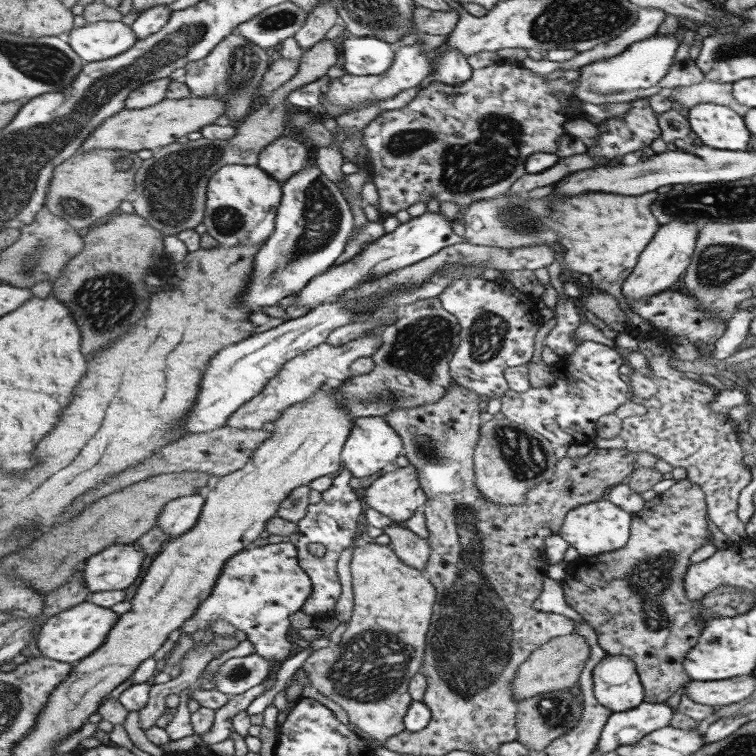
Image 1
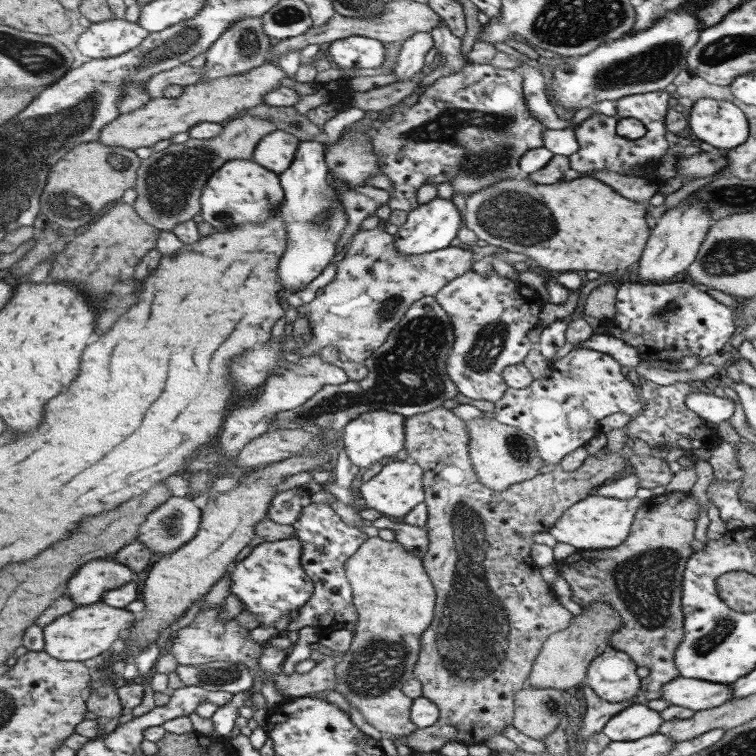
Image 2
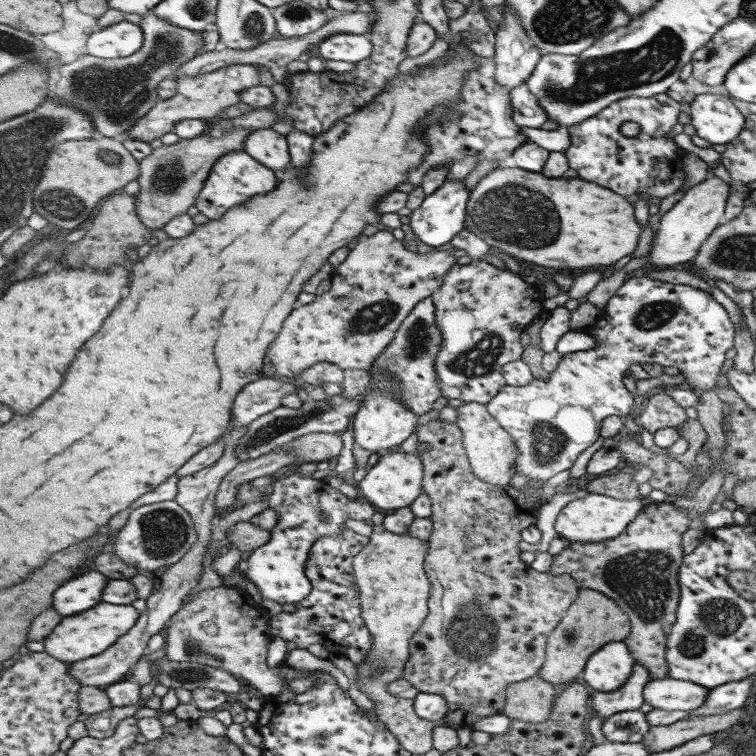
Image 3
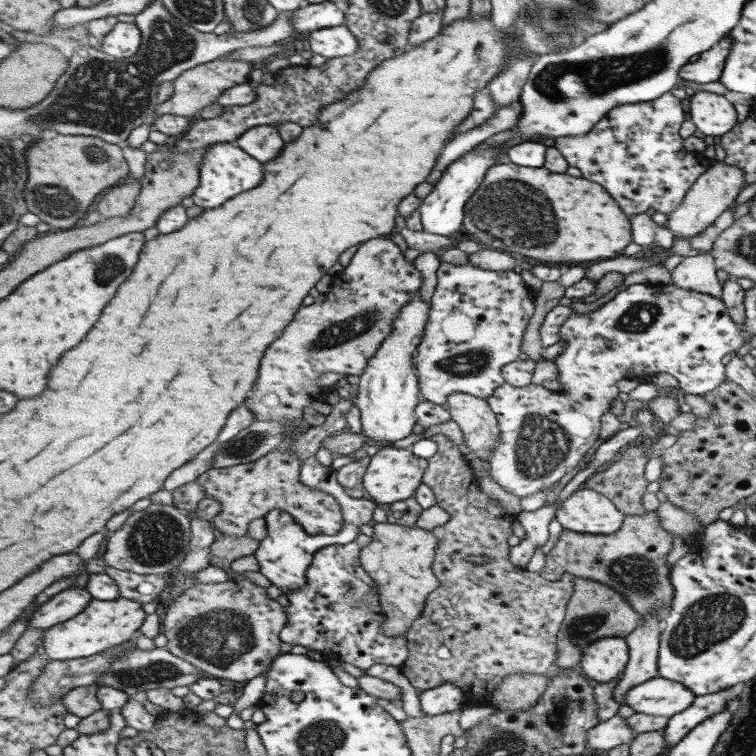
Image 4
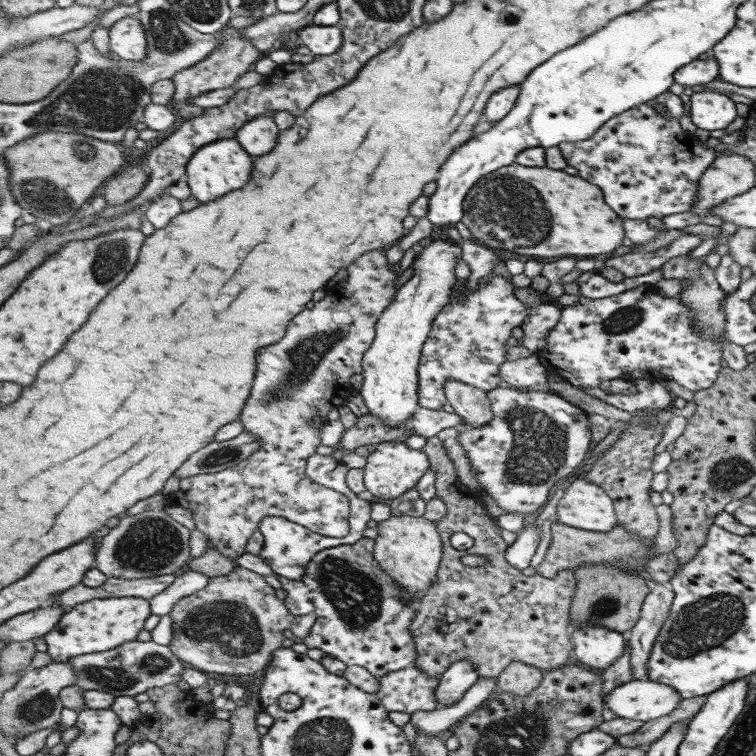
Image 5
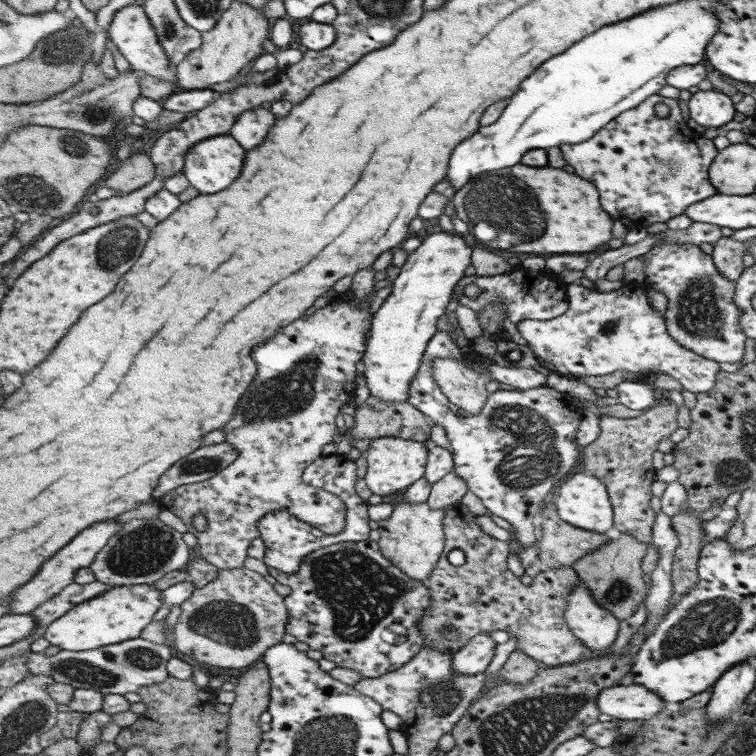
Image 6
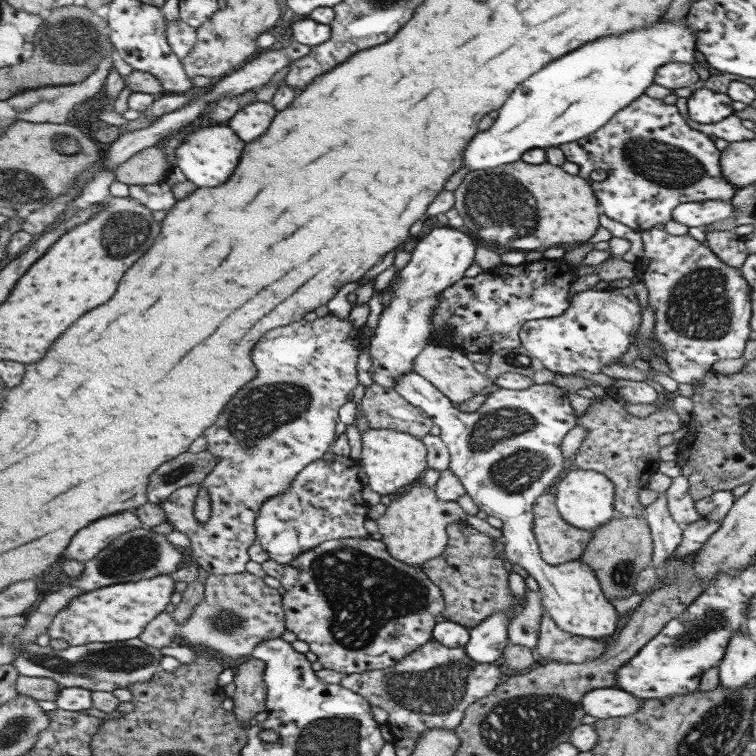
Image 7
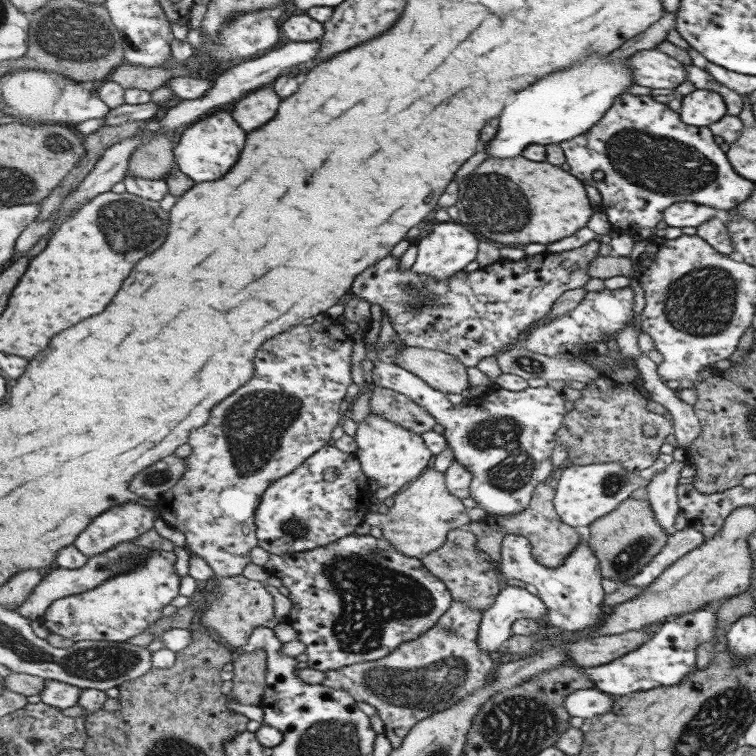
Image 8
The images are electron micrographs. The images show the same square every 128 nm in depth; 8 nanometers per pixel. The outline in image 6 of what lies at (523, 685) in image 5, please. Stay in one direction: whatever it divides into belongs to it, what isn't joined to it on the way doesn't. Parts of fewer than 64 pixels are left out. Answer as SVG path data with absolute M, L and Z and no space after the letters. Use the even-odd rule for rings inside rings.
M514 650L507 658L506 663L499 670L500 681L525 684L531 682L544 666L523 650Z

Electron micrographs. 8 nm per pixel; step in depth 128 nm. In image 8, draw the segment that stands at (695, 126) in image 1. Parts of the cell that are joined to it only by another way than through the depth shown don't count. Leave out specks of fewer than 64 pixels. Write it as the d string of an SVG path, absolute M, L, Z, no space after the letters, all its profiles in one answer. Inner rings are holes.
M694 89L691 93L680 96L674 106L681 122L689 126L706 127L726 115L721 96L706 89Z

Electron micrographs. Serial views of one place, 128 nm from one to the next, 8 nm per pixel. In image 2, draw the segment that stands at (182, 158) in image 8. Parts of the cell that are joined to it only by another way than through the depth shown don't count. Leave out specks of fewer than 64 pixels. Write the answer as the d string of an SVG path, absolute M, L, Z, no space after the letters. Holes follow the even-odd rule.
M241 158L226 162L206 184L202 194L202 220L209 222L217 232L229 232L241 224L261 224L271 216L277 204L285 200L280 174L261 166L253 159Z

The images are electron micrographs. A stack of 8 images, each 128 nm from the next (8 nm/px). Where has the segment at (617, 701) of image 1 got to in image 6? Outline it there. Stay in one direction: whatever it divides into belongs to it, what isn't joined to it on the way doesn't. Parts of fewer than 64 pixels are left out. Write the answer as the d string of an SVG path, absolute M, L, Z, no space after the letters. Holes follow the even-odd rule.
M579 578L573 594L569 596L569 606L565 610L570 631L590 649L591 655L607 654L615 644L617 618L605 606L599 606L595 594Z

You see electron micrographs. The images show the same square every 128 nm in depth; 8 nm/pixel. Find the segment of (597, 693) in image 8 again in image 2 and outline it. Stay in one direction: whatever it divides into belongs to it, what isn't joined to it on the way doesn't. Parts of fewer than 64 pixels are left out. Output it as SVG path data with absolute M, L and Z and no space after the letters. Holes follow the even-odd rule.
M677 677L662 686L662 698L671 705L694 711L705 710L727 702L733 696L731 683L719 684L694 678Z

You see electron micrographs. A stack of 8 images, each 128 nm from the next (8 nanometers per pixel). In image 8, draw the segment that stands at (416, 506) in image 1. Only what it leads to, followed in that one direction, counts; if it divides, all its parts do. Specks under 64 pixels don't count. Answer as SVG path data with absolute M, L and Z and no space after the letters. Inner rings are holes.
M370 413L365 420L358 423L355 441L359 460L363 462L363 470L372 481L379 483L379 491L374 493L375 504L383 503L385 498L399 492L405 484L417 480L427 468L432 466L435 459L432 450L427 446L422 435L407 430L381 414Z

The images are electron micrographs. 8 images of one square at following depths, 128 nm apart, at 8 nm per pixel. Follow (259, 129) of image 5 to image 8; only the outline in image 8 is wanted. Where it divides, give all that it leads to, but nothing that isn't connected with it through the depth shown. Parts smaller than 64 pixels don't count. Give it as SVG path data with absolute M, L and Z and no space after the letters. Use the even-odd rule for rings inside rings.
M272 84L268 88L260 88L240 99L231 113L235 114L235 120L239 122L239 126L243 126L243 130L255 132L275 118L279 106L281 100Z

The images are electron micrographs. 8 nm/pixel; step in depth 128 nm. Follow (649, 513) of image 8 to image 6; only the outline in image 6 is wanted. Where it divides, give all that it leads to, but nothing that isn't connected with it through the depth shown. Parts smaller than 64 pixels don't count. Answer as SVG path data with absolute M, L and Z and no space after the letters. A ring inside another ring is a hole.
M619 534L617 540L611 540L606 546L593 550L591 554L580 558L574 565L581 580L587 584L587 588L595 594L599 606L605 606L615 614L615 618L625 620L635 610L637 604L643 598L646 586L641 579L641 558L647 551L647 544L639 543L631 534Z

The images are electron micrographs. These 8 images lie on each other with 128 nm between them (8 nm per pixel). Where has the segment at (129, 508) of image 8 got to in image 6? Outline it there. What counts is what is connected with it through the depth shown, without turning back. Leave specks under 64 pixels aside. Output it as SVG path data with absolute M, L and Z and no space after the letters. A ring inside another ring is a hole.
M115 519L99 522L97 525L90 526L83 530L75 540L71 542L71 546L65 546L63 550L59 550L59 554L55 558L51 558L51 562L43 564L43 572L38 572L25 586L18 588L13 592L13 601L11 601L11 613L13 614L31 614L33 610L38 609L43 602L51 600L56 594L66 589L70 584L75 583L75 574L82 568L90 568L94 564L98 554L110 542L119 530L123 529L123 523L118 523Z

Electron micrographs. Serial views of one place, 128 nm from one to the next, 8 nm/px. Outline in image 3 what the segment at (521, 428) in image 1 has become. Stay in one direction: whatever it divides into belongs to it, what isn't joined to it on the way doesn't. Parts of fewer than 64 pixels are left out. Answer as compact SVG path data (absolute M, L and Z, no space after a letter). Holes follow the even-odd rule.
M465 403L456 408L458 425L463 431L464 445L474 473L483 481L492 485L507 486L517 476L517 458L521 451L517 449L515 437L505 430L492 415L486 404Z

